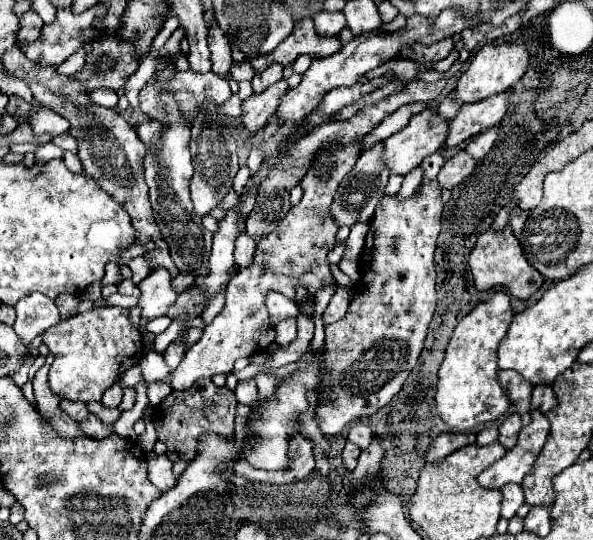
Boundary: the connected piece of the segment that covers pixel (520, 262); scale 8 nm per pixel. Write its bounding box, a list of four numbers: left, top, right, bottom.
[469,225,545,301]

